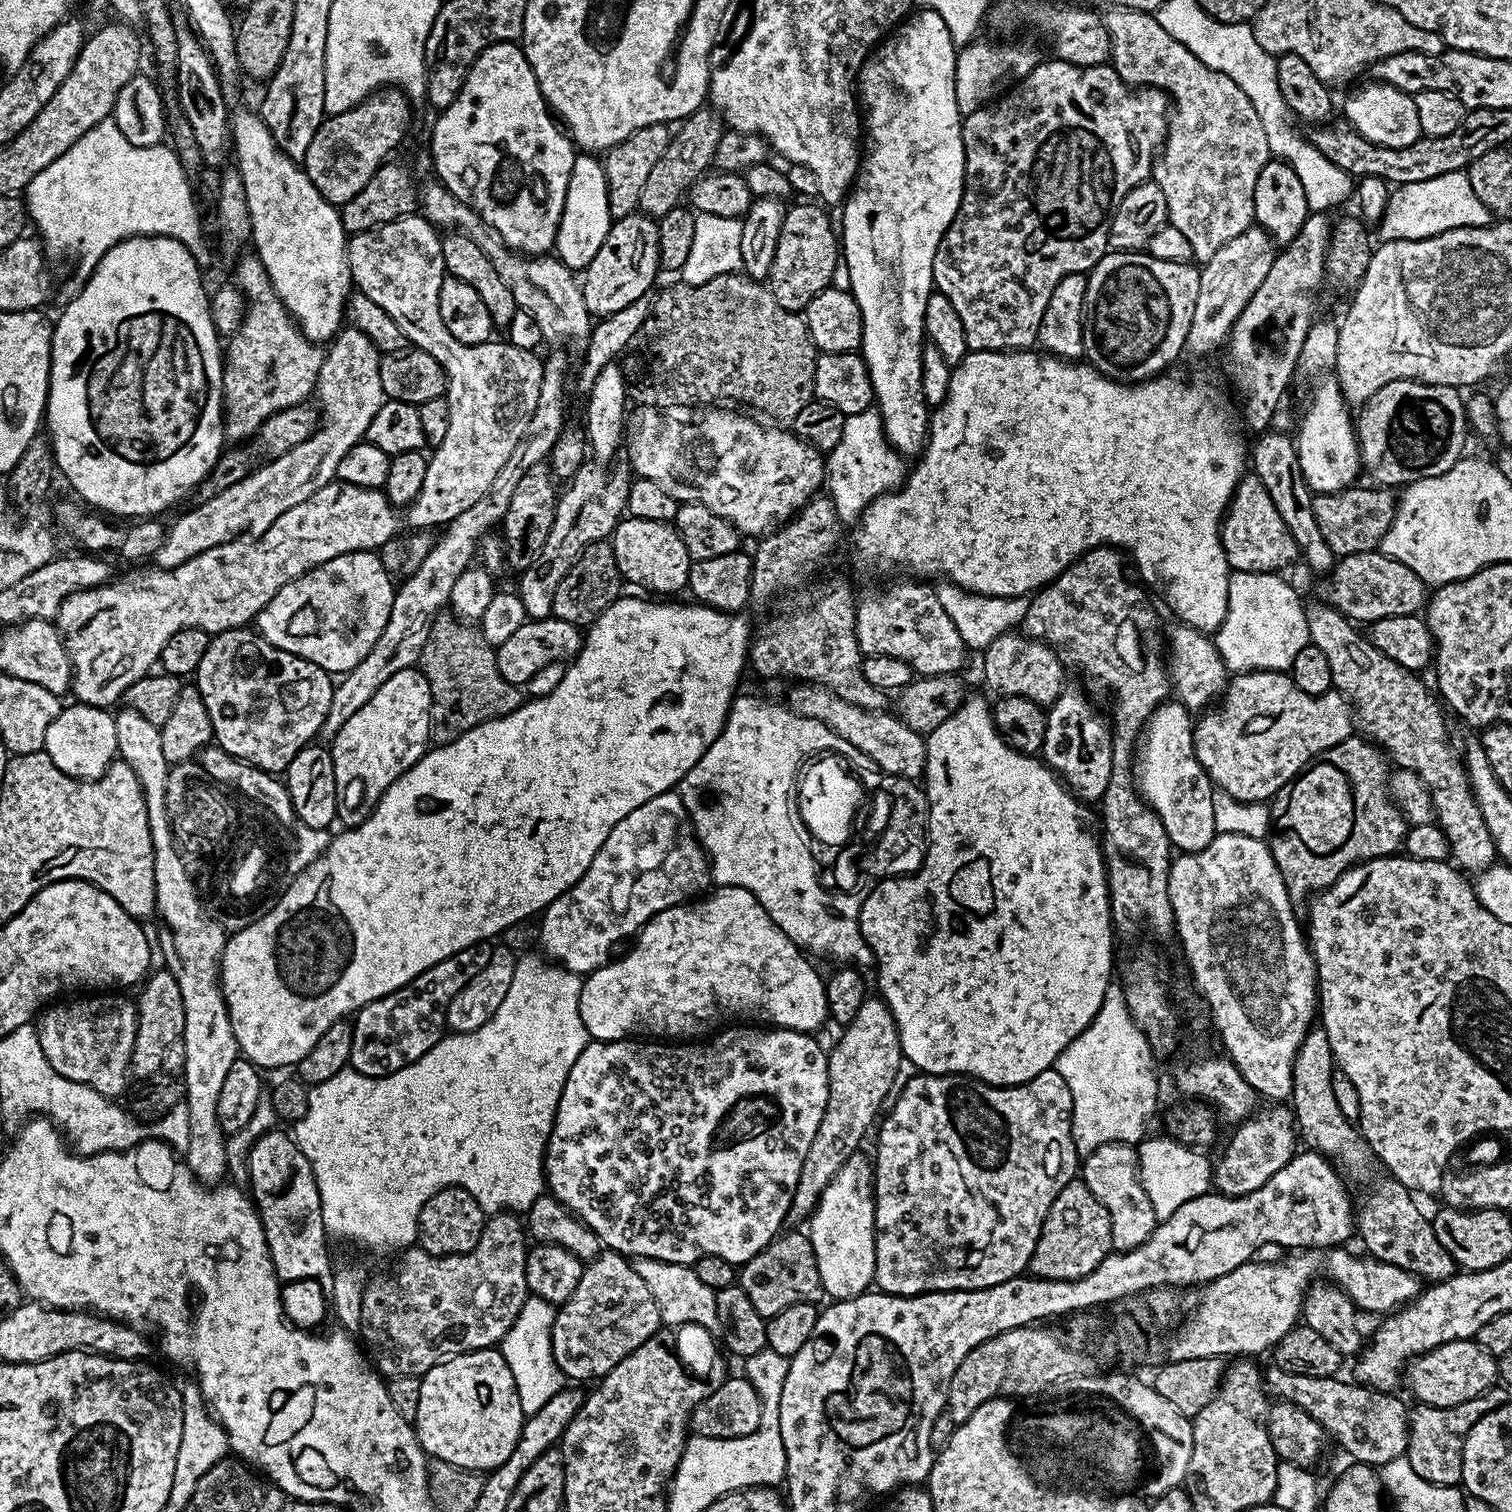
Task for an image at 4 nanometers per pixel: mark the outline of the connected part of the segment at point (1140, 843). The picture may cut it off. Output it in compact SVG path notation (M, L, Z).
M1111 546L1103 548L1092 548L1084 553L1083 557L1071 564L1061 576L1056 577L1050 584L1044 585L1031 597L1028 609L1022 621L1022 632L1025 636L1030 636L1034 640L1043 640L1045 644L1051 646L1064 665L1065 669L1072 670L1077 668L1080 672L1085 672L1092 680L1097 680L1100 684L1105 684L1112 691L1112 716L1110 715L1112 729L1112 773L1110 774L1110 782L1106 786L1102 799L1099 801L1100 816L1104 819L1104 836L1102 832L1102 851L1105 861L1108 865L1108 896L1112 899L1112 922L1117 933L1120 932L1126 939L1132 940L1139 932L1149 932L1156 940L1164 940L1174 932L1174 921L1172 919L1172 907L1170 906L1170 894L1168 893L1168 871L1172 869L1172 861L1174 849L1170 838L1166 834L1166 826L1158 823L1155 815L1150 811L1149 805L1142 799L1141 793L1138 791L1137 781L1134 779L1134 757L1138 752L1138 741L1141 739L1142 733L1145 731L1149 718L1155 708L1165 703L1170 696L1170 673L1166 663L1166 640L1160 636L1160 620L1156 617L1154 609L1148 605L1148 600L1144 597L1145 589L1143 587L1135 588L1134 585L1128 584L1128 580L1124 577L1124 564L1120 561L1121 553Z

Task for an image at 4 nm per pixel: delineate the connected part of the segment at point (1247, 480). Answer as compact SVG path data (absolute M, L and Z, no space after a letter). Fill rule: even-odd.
M1248 474L1236 486L1228 510L1224 513L1220 525L1220 544L1228 559L1229 569L1237 572L1276 572L1284 570L1292 559L1297 559L1296 539L1286 530L1286 522L1282 522L1282 514L1266 494L1266 486L1262 486L1255 474Z

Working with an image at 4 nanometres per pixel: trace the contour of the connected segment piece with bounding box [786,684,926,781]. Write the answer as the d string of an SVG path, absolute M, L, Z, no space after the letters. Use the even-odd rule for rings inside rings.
M800 684L793 688L796 689L789 694L788 700L786 699L787 707L800 716L822 722L830 730L834 730L834 734L846 738L850 746L858 746L858 750L869 756L877 769L881 768L881 773L914 781L919 781L923 777L925 737L910 730L910 726L906 726L906 722L902 722L899 715L892 713L891 716L891 711L888 710L871 712L860 708L857 704L846 702L829 688L815 684Z

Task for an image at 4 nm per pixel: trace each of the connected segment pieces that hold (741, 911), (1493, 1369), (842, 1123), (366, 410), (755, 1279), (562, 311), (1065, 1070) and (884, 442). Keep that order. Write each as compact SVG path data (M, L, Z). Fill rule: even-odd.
M720 886L715 890L705 900L693 899L654 914L635 937L636 945L621 960L613 959L583 977L580 1013L592 1040L640 1038L645 1034L652 1038L700 1038L725 1022L739 1021L740 1015L812 1034L829 1019L823 987L800 988L800 976L810 979L811 966L804 964L801 949L773 924L758 898L745 888Z
M1475 1339L1446 1342L1434 1350L1424 1352L1421 1356L1416 1357L1406 1368L1406 1388L1408 1384L1409 1390L1417 1396L1415 1399L1421 1404L1429 1404L1430 1406L1458 1406L1458 1402L1467 1402L1469 1398L1478 1398L1478 1394L1493 1387L1497 1380L1497 1357L1482 1350L1482 1346L1478 1346Z
M865 998L862 1006L858 1006L858 1014L854 1014L854 1018L841 1032L844 1033L841 1034L840 1041L828 1052L826 1110L822 1114L822 1122L818 1122L818 1134L814 1134L814 1142L810 1142L810 1150L806 1150L806 1162L802 1162L802 1174L798 1174L798 1186L794 1186L787 1219L787 1223L792 1226L803 1225L811 1217L822 1198L822 1190L826 1190L826 1186L830 1186L834 1174L838 1174L838 1170L842 1170L845 1162L851 1156L857 1155L859 1148L856 1147L863 1142L864 1135L867 1134L868 1127L872 1124L872 1119L874 1119L874 1124L890 1097L890 1086L894 1086L894 1078L898 1074L898 1066L902 1059L898 1026L894 1022L890 1009L879 998L873 998L873 1000Z
M351 326L345 327L330 347L325 351L322 370L316 379L314 396L320 399L318 408L322 413L322 423L316 431L306 442L298 442L294 450L269 459L264 462L268 464L261 468L259 465L246 478L234 482L234 486L209 500L200 500L193 512L178 517L172 528L170 524L163 546L154 555L159 567L173 568L202 554L202 550L222 546L245 534L252 538L261 536L286 510L298 506L298 502L306 502L310 494L337 479L338 464L355 444L367 437L370 422L374 422L374 414L378 414L386 397L380 373L382 353L366 334Z
M784 1230L754 1258L742 1265L738 1272L738 1287L746 1290L746 1298L754 1302L754 1310L765 1318L786 1310L795 1304L821 1303L826 1293L818 1274L818 1258L814 1258L814 1246L807 1234L800 1230Z
M438 180L428 183L425 188L423 185L420 192L420 210L424 218L430 221L433 227L440 230L458 229L481 247L482 252L490 258L491 265L494 266L494 270L498 273L498 278L510 288L510 292L514 295L517 309L520 309L523 313L524 311L528 312L541 336L550 344L548 345L549 347L560 348L570 340L581 340L581 342L588 340L592 333L594 322L591 312L586 306L583 289L579 281L577 279L575 281L573 278L575 276L573 269L568 268L557 257L550 254L523 256L521 253L516 252L515 249L509 248L499 236L491 232L491 229L468 204L463 203L457 196L450 194L448 188Z
M1119 983L1109 984L1106 990L1106 998L1094 1014L1090 1026L1062 1050L1062 1054L1056 1059L1055 1069L1066 1078L1066 1086L1070 1086L1072 1095L1072 1137L1077 1153L1081 1157L1088 1156L1094 1149L1103 1144L1118 1142L1119 1144L1131 1144L1133 1146L1145 1139L1148 1128L1148 1119L1156 1112L1156 1091L1160 1084L1156 1081L1156 1072L1152 1069L1154 1053L1148 1044L1147 1038L1131 1017L1127 1008L1124 989Z
M875 407L844 417L842 442L826 456L826 492L832 497L841 525L855 525L871 500L899 488L906 479L904 464L905 457L886 438L884 423Z

